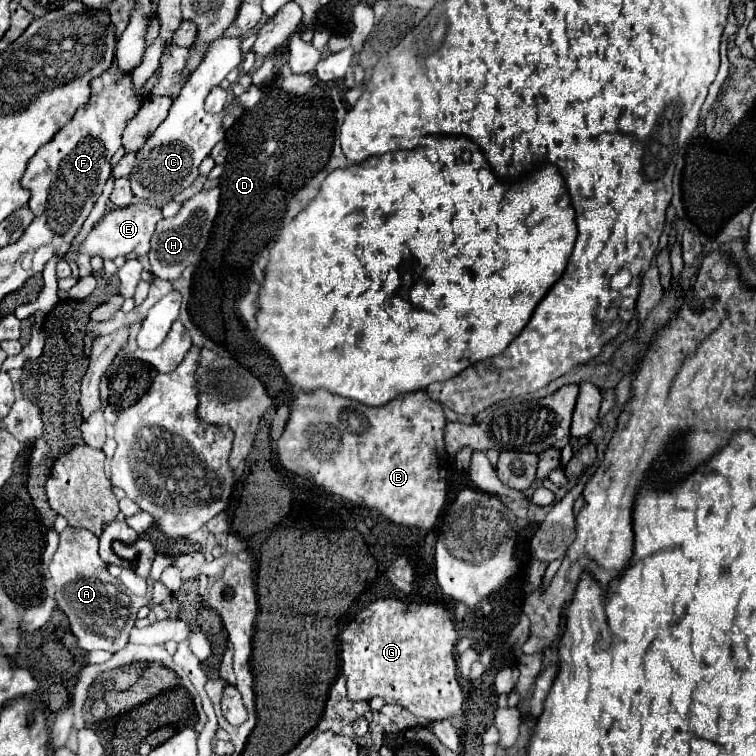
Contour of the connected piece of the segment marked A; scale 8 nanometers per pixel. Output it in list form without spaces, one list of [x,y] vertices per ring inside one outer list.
[[[67,527],[61,533],[59,549],[55,551],[53,561],[49,565],[49,575],[55,585],[57,605],[69,619],[69,629],[77,639],[77,647],[85,653],[93,649],[115,653],[127,645],[129,631],[135,625],[137,611],[145,605],[145,597],[135,597],[121,585],[119,579],[111,577],[97,549],[97,535],[87,529]]]

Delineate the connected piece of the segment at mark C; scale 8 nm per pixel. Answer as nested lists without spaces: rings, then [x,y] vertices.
[[[217,39],[207,47],[205,59],[201,61],[201,67],[193,71],[185,87],[181,89],[179,97],[169,109],[167,119],[149,135],[149,139],[143,143],[141,151],[137,151],[137,163],[129,175],[131,191],[135,199],[161,205],[165,199],[171,199],[179,195],[183,189],[187,189],[199,175],[201,161],[211,153],[213,145],[223,139],[223,118],[226,111],[219,115],[209,115],[203,107],[207,93],[211,87],[219,85],[227,73],[241,65],[241,39]]]

